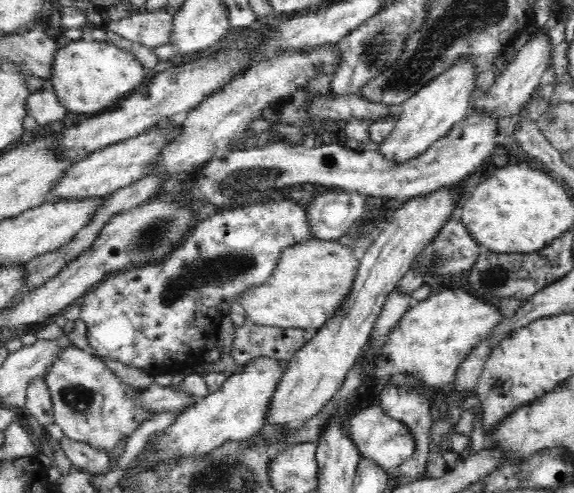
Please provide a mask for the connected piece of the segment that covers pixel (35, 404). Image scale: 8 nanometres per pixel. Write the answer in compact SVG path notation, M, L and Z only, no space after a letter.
M34 378L27 387L26 410L33 414L38 422L46 427L55 422L51 390L44 378Z

